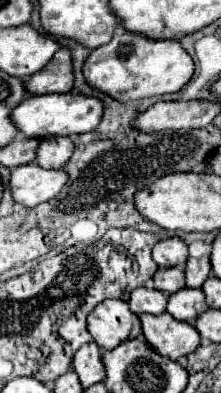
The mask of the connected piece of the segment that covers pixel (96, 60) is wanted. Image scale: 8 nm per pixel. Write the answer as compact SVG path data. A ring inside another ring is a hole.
M118 28L112 40L96 48L84 62L86 82L122 102L178 92L194 74L194 62L178 40L150 40L144 34Z

